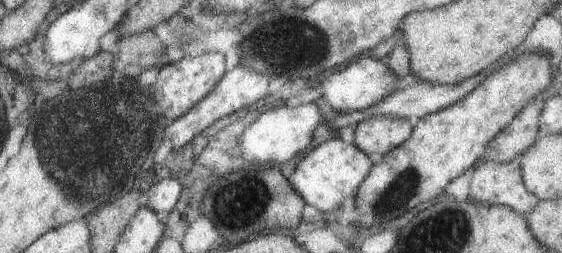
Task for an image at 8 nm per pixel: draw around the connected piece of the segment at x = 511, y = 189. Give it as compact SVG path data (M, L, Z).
M518 156L505 163L477 163L471 171L467 195L477 203L502 205L520 214L529 213L538 203L523 185Z

